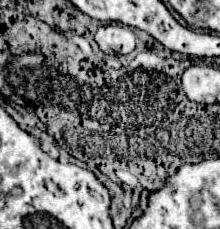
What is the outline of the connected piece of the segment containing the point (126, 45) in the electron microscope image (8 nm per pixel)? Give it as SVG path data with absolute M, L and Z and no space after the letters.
M120 23L102 25L96 31L94 39L104 53L114 53L114 55L128 55L136 47L136 35L130 31L130 27Z

